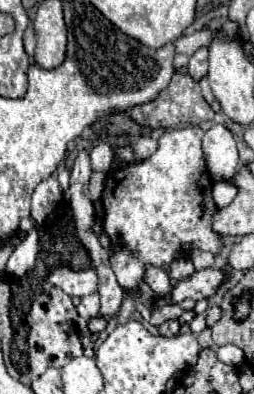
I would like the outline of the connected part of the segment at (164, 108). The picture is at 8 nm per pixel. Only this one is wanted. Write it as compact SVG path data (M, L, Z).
M176 71L172 75L172 81L168 85L168 89L164 89L154 101L148 101L144 105L136 105L132 109L126 111L136 123L140 125L146 125L150 129L158 129L158 127L166 127L166 129L172 129L172 127L180 127L180 125L202 125L210 119L214 119L214 111L212 107L206 103L206 99L202 97L200 93L200 85L196 79L192 79L188 73L180 73Z

